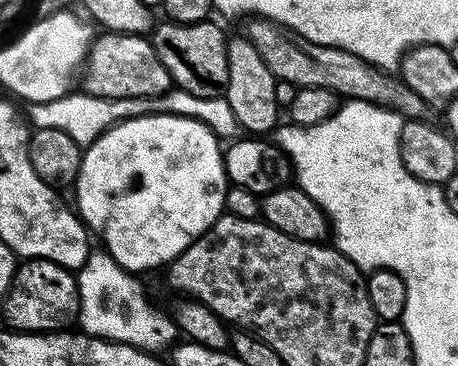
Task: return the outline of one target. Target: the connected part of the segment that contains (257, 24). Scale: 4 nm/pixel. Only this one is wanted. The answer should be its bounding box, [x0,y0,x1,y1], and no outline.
[246,17,428,121]

